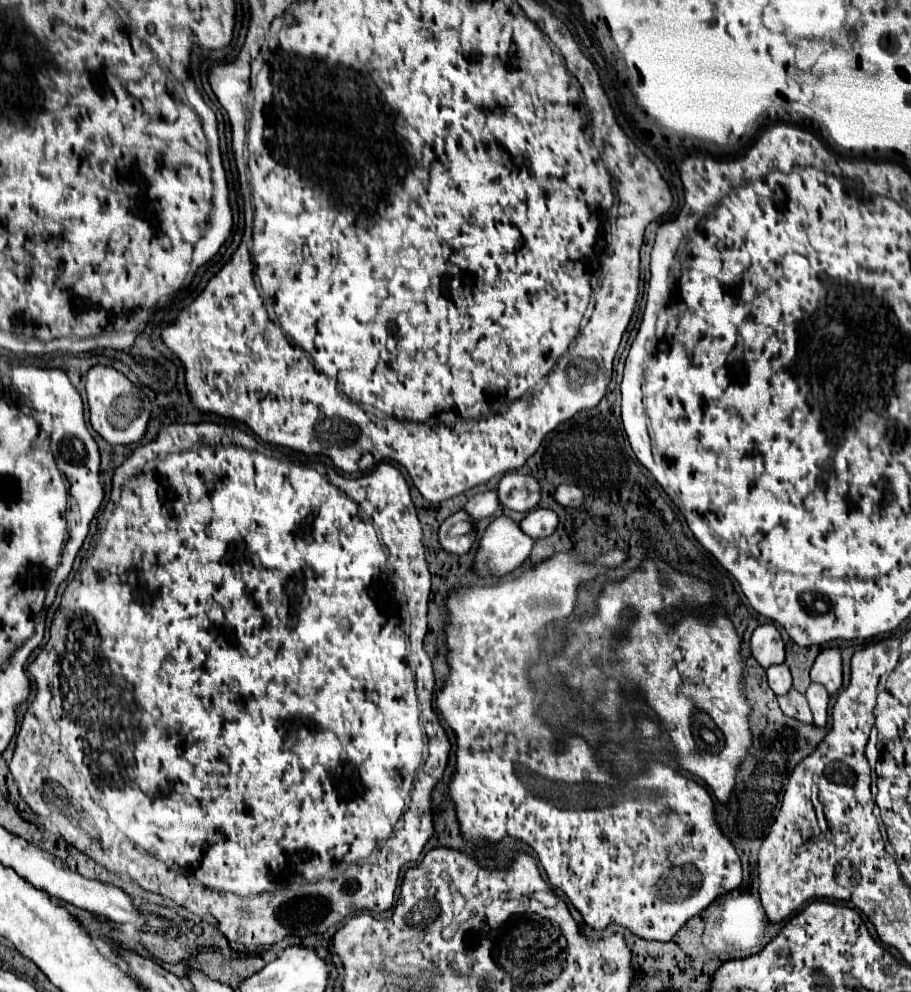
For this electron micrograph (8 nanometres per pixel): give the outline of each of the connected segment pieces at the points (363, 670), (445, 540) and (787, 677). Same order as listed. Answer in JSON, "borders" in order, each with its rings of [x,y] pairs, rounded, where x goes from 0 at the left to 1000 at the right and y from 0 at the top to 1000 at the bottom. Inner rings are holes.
{"borders":[[[[232,424],[201,426],[201,428],[194,426],[194,428],[179,430],[166,447],[150,451],[146,455],[146,459],[133,471],[128,471],[124,477],[122,503],[111,515],[111,519],[105,519],[108,532],[95,559],[91,564],[92,570],[87,576],[87,586],[74,590],[74,594],[67,602],[67,610],[60,616],[60,622],[56,628],[56,642],[54,642],[52,650],[45,654],[45,658],[38,662],[38,666],[32,670],[32,680],[38,684],[41,701],[25,721],[23,737],[19,739],[16,759],[14,759],[14,765],[10,769],[12,781],[14,781],[16,789],[21,791],[21,797],[23,797],[23,803],[27,805],[27,809],[41,822],[47,822],[56,830],[60,830],[67,844],[76,852],[85,854],[89,860],[93,860],[104,870],[113,872],[117,878],[122,878],[126,882],[142,882],[157,896],[175,900],[175,902],[188,906],[190,910],[194,910],[196,914],[207,916],[210,920],[218,922],[223,928],[238,934],[251,949],[262,949],[267,953],[297,953],[297,951],[304,951],[317,943],[322,943],[322,945],[352,943],[352,939],[368,934],[387,918],[398,918],[398,916],[412,918],[412,920],[427,918],[431,912],[431,906],[434,906],[434,894],[436,894],[440,874],[445,870],[458,868],[462,858],[464,858],[464,852],[475,842],[473,799],[475,799],[477,791],[486,785],[486,777],[491,773],[495,756],[491,739],[484,733],[482,721],[475,713],[477,682],[474,667],[471,660],[464,656],[464,644],[469,638],[469,606],[471,606],[471,596],[473,596],[473,578],[469,574],[467,553],[464,553],[464,545],[462,545],[462,527],[458,523],[458,515],[456,515],[456,509],[451,505],[449,491],[447,491],[437,471],[425,465],[416,466],[411,474],[400,478],[398,481],[377,481],[370,478],[367,471],[359,472],[358,481],[360,484],[355,479],[350,479],[344,471],[330,469],[328,465],[322,465],[319,461],[317,463],[315,461],[300,461],[297,453],[291,453],[291,449],[286,445],[282,445],[278,439],[262,432],[258,427],[232,426]],[[100,666],[109,666],[109,670],[113,670],[120,676],[104,676],[104,678],[98,676]],[[111,697],[113,697],[113,703],[120,703],[120,713],[131,721],[131,727],[155,727],[155,729],[122,729],[120,731],[120,725],[111,725],[111,709],[109,709]]],[[[502,515],[482,531],[482,549],[495,559],[510,559],[521,545],[521,531],[513,517]]],[[[849,670],[842,674],[842,684],[844,684],[844,693],[846,697],[857,703],[862,699],[866,699],[868,695],[868,678],[864,674],[864,670]]]]}

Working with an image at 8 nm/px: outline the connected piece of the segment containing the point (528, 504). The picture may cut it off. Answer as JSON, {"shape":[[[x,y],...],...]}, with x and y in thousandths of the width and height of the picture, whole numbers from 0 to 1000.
{"shape":[[[568,475],[552,479],[546,491],[548,507],[561,515],[583,515],[594,501],[594,489],[585,479],[572,479]]]}

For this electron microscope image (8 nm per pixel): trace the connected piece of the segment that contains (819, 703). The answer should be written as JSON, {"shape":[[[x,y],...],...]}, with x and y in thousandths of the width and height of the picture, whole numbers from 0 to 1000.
{"shape":[[[890,689],[886,699],[884,699],[886,707],[888,707],[888,713],[892,717],[892,731],[897,733],[906,733],[908,729],[908,713],[910,713],[910,701],[908,697],[903,695],[903,691],[895,691]]]}

